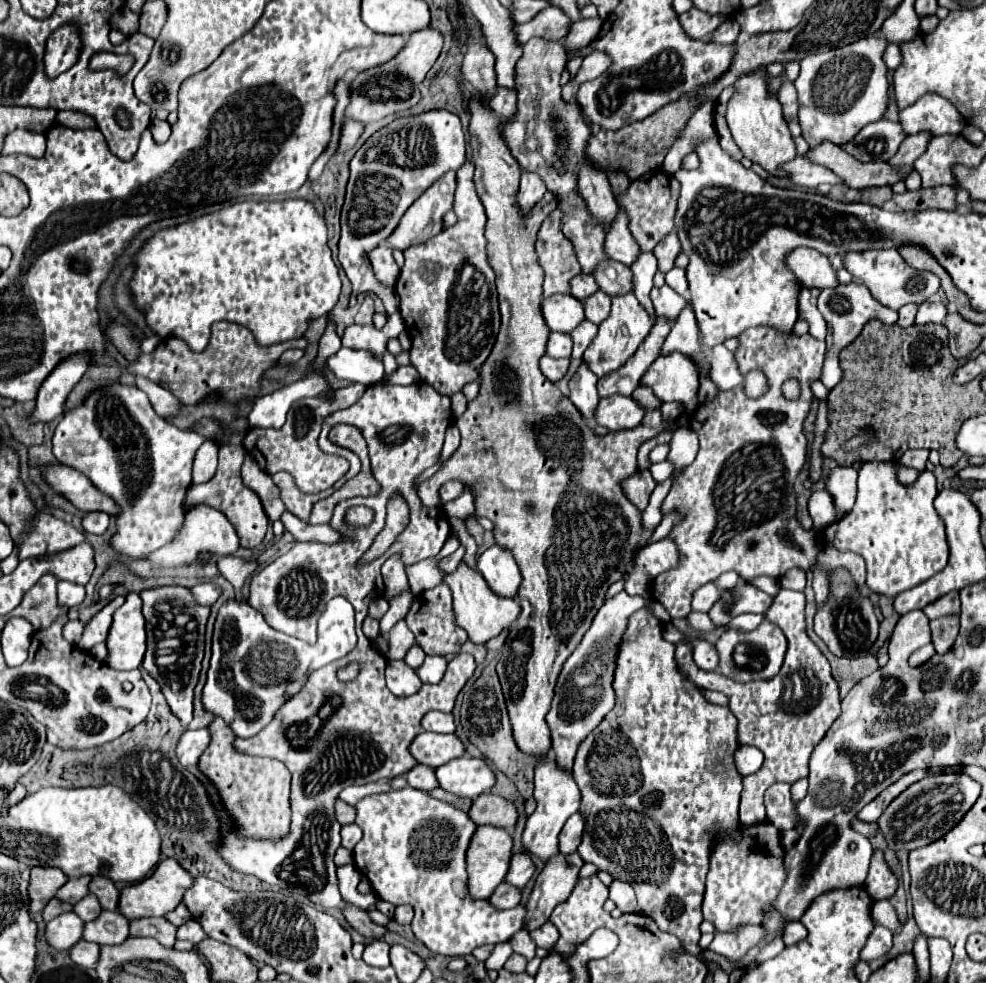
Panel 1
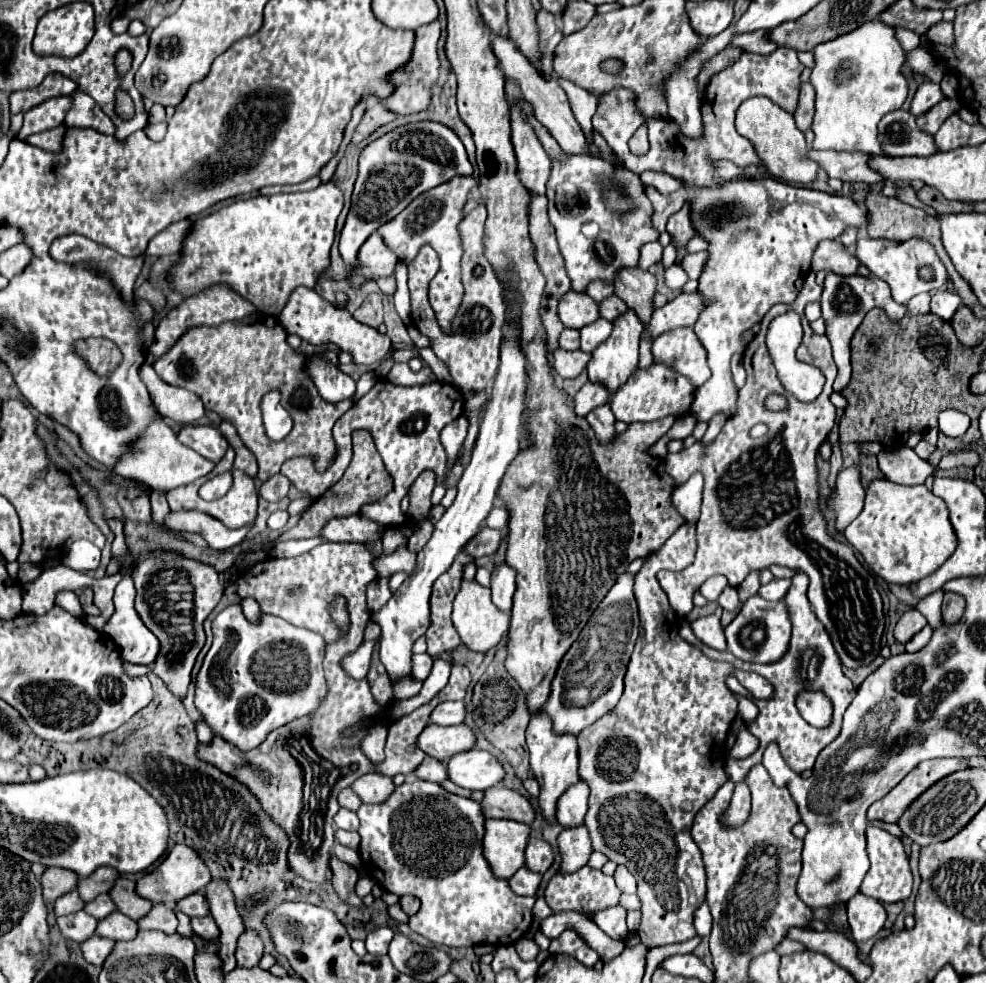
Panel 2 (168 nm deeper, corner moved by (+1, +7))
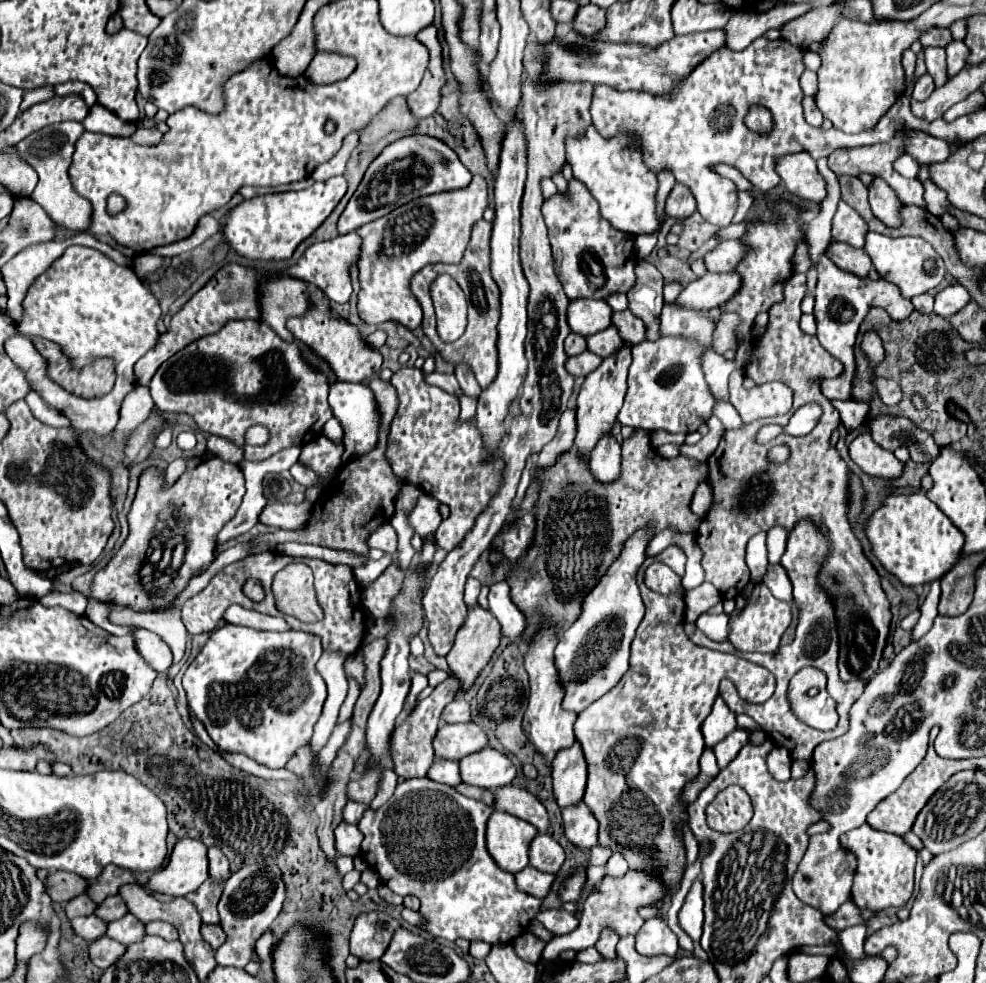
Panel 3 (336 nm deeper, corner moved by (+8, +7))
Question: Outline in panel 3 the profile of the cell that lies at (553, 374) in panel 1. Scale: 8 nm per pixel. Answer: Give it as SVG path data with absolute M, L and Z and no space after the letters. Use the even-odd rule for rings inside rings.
M584 350L582 354L578 356L568 356L564 368L572 374L572 376L586 376L590 374L592 370L596 370L596 366L600 366L602 358L598 354L592 354L588 350Z

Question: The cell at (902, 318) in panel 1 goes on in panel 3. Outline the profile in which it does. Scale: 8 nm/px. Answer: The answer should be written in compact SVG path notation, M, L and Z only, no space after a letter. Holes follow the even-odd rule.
M920 294L920 296L914 296L912 298L912 304L914 304L914 308L918 312L930 314L932 312L932 304L934 304L934 298L932 298L932 294Z

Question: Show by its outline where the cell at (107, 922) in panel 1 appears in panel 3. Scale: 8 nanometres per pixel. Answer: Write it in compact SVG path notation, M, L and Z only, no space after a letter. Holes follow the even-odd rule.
M126 914L120 920L108 922L106 936L112 940L118 940L120 944L140 942L140 938L144 938L144 924L132 918L132 914Z

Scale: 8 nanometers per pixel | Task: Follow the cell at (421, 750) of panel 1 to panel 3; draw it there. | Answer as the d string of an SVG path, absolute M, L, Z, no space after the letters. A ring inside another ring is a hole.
M472 722L468 724L444 724L432 738L434 754L444 760L460 760L472 752L488 746L484 730Z

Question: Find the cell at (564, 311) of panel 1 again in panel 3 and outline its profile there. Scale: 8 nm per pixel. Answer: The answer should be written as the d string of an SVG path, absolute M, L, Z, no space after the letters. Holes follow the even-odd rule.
M576 298L568 304L568 326L576 334L596 334L610 326L612 308L604 300Z

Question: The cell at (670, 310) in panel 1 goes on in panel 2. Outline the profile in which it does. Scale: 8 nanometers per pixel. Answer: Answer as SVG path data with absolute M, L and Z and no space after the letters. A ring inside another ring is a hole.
M673 264L671 268L667 268L667 272L665 272L665 284L669 288L683 288L685 282L687 282L687 272L683 270L683 266Z

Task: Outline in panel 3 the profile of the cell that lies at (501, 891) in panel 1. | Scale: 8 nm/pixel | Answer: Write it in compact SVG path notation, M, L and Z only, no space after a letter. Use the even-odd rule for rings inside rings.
M526 866L522 868L520 872L514 874L516 876L516 886L526 892L526 894L532 894L536 898L544 898L552 886L552 880L554 880L554 874L546 874L546 872L540 872L532 866Z

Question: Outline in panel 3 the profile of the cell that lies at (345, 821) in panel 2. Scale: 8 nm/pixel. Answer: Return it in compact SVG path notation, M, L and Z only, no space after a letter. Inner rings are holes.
M346 802L342 816L346 824L356 824L362 818L362 812L366 810L366 804L358 804L358 802Z

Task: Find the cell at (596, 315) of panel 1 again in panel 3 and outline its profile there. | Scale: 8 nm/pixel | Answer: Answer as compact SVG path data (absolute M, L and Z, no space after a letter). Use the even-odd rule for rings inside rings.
M630 310L612 312L612 326L616 326L620 336L632 344L644 340L644 324Z

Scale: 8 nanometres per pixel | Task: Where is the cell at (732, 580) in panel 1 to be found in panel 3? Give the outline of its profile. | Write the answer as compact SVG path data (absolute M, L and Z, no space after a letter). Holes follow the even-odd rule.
M702 582L698 588L686 592L686 596L684 596L684 604L686 604L684 620L686 622L696 622L696 618L700 614L710 610L718 602L722 602L720 590L716 590L716 586L712 586L710 582Z

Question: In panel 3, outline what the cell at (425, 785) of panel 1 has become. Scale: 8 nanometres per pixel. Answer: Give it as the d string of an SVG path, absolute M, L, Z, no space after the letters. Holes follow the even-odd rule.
M434 760L428 770L428 778L448 786L460 784L460 772L456 770L456 762L450 762L450 760Z

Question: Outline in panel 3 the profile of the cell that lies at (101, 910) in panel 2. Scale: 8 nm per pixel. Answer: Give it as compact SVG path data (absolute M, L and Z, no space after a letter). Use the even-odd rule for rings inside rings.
M108 896L108 898L106 898L102 904L98 904L96 910L94 910L94 914L96 914L98 918L102 918L104 922L118 920L118 918L122 918L126 912L128 912L128 908L124 906L124 902L122 902L120 896Z

